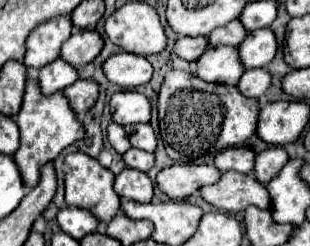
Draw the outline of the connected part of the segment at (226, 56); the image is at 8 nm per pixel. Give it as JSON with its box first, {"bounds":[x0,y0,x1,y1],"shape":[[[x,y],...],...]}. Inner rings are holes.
{"bounds":[196,46,246,86],"shape":[[[230,46],[208,48],[196,62],[198,62],[196,74],[202,80],[216,82],[216,84],[228,84],[228,86],[236,86],[240,76],[246,70],[240,60],[238,48],[230,48]]]}

